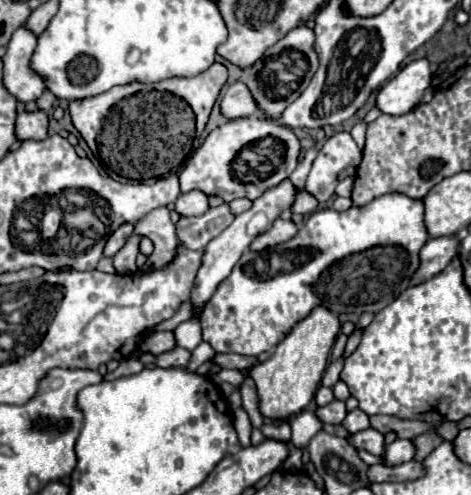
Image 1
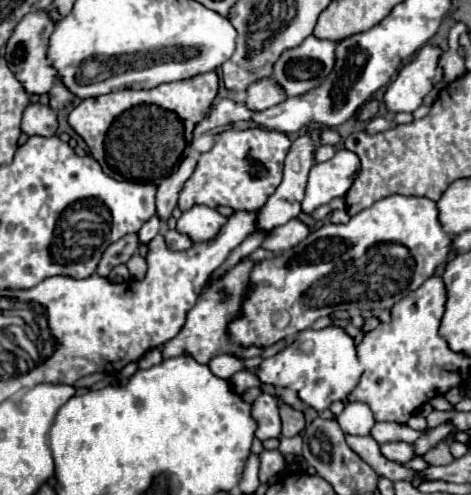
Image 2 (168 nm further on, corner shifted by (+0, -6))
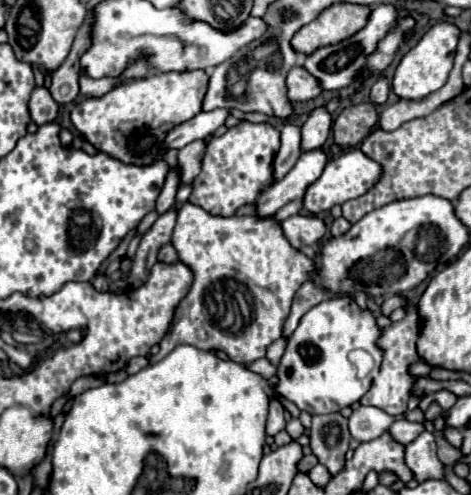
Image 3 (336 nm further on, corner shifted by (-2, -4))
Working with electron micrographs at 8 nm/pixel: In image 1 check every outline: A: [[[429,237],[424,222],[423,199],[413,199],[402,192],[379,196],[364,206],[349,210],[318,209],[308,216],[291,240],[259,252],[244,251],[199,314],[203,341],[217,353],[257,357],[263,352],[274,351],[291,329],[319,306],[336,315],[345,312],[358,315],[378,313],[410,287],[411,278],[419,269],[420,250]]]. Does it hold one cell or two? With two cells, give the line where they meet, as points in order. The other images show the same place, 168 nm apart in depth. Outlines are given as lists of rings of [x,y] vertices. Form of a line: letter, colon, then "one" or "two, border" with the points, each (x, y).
A: one

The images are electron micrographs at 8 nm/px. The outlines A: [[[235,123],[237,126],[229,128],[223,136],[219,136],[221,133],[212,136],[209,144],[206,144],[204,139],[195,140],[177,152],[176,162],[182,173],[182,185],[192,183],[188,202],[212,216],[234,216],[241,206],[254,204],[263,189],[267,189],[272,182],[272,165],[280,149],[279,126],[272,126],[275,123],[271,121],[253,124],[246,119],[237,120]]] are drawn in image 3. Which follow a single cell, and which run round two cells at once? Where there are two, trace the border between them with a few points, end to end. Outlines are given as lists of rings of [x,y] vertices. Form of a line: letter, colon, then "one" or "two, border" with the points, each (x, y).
A: two, border (207, 144), (201, 161), (201, 169), (192, 182)

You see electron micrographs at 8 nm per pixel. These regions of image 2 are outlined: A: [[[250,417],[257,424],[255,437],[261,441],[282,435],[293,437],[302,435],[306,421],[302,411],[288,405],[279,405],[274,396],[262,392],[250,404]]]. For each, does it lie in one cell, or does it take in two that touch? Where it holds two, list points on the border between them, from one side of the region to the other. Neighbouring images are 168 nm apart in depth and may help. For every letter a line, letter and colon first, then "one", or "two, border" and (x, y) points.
A: two, border (280, 405), (279, 418), (282, 434)

